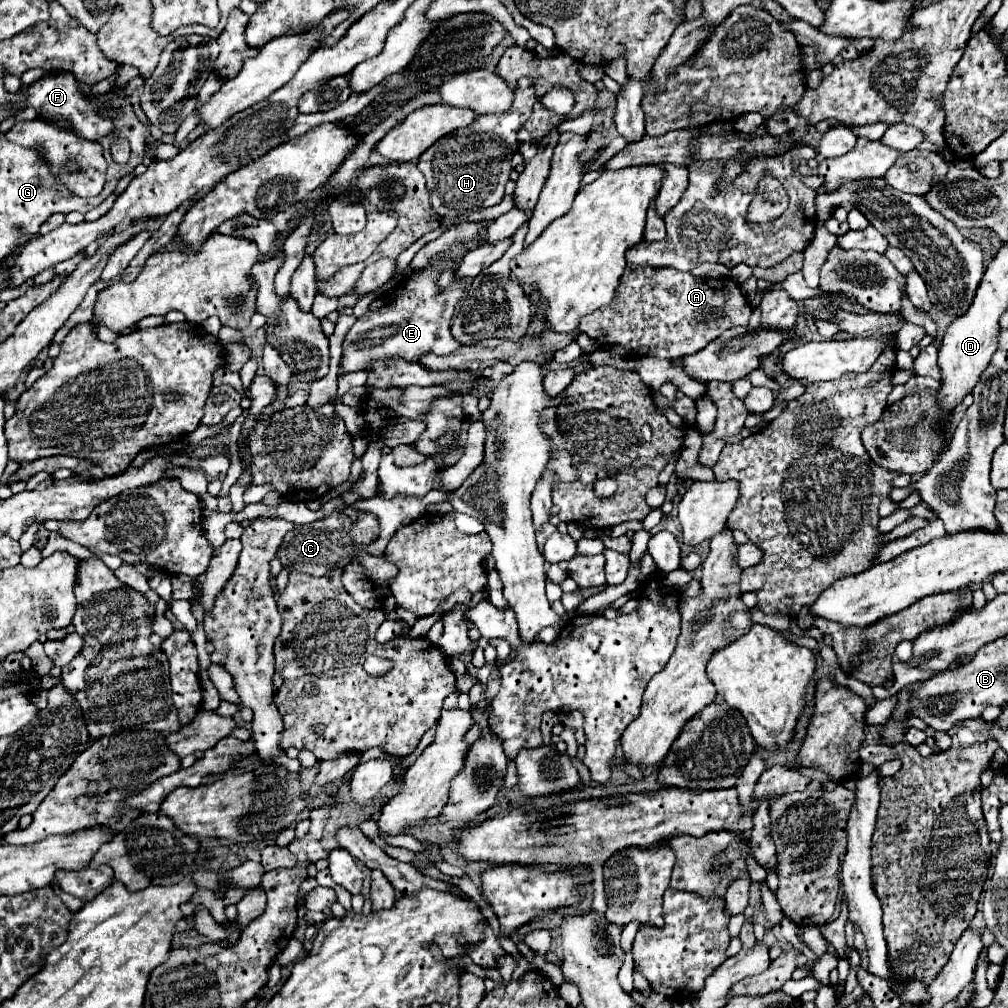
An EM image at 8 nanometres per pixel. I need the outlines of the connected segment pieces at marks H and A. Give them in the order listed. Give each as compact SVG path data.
M521 77L517 85L513 105L507 111L499 115L477 115L469 127L441 137L419 157L417 165L427 179L431 207L439 215L455 217L483 209L493 191L497 191L497 203L503 199L503 189L511 173L511 155L519 149L517 129L531 117L531 107L537 101L531 79Z
M637 267L635 271L625 271L617 289L615 299L607 307L593 311L583 317L579 323L579 331L587 333L595 343L617 353L625 359L633 357L659 357L659 359L675 359L679 355L691 355L701 351L713 339L717 339L723 331L747 325L751 317L751 305L741 293L737 281L731 277L693 277L691 273L671 271L671 269L655 269L655 267Z

